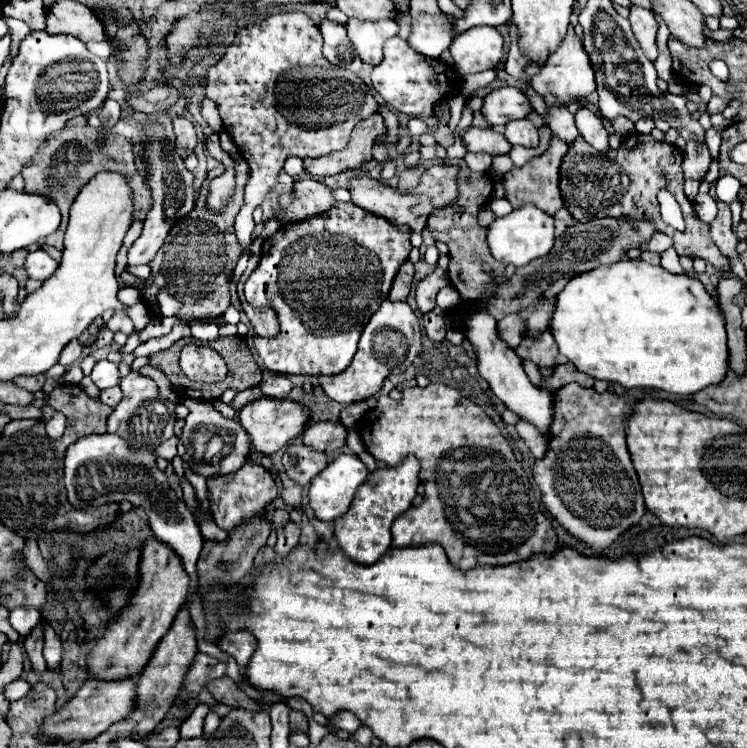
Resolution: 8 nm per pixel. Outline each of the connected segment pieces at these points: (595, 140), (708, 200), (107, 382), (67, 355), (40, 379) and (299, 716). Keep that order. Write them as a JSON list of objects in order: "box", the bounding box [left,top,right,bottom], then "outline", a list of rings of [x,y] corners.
[{"box":[575,108,609,154],"outline":[[[579,108],[575,112],[575,124],[577,124],[579,134],[599,154],[607,154],[609,152],[609,132],[605,130],[605,124],[593,112],[587,112],[587,108]]]},{"box":[694,193,718,224],"outline":[[[699,193],[694,200],[694,208],[699,218],[708,224],[713,221],[718,212],[717,203],[709,193]]]},{"box":[91,360,119,390],"outline":[[[101,360],[95,364],[93,372],[91,372],[91,378],[93,382],[97,384],[97,388],[105,390],[105,388],[113,388],[119,384],[119,370],[117,370],[117,364],[109,362],[109,360]]]},{"box":[59,340,83,366],"outline":[[[71,340],[71,344],[67,344],[67,348],[61,352],[59,364],[61,364],[61,366],[69,366],[69,364],[73,364],[75,360],[81,358],[81,350],[83,350],[83,346],[79,344],[79,340]]]},{"box":[13,374,45,392],"outline":[[[39,374],[39,376],[17,376],[15,380],[13,380],[17,386],[21,386],[21,388],[25,388],[25,390],[31,390],[31,392],[37,392],[37,390],[41,390],[43,388],[43,384],[45,384],[45,376],[43,374]]]},{"box":[289,710,309,732],"outline":[[[291,710],[291,714],[289,714],[289,730],[291,732],[305,732],[305,724],[309,724],[309,718],[303,712]]]}]

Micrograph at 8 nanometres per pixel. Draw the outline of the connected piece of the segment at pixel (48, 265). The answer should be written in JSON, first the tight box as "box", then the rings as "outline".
{"box":[25,250,57,280],"outline":[[[37,250],[37,252],[29,252],[25,270],[27,270],[29,278],[47,280],[57,270],[57,262],[45,250]]]}

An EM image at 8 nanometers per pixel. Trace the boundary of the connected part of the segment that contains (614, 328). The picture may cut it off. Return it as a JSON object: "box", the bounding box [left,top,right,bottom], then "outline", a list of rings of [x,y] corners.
{"box":[551,262,727,396],"outline":[[[617,262],[575,276],[561,292],[551,320],[559,352],[583,374],[597,380],[619,382],[625,388],[661,388],[671,394],[691,396],[707,386],[717,386],[727,374],[727,332],[719,302],[705,286],[687,276],[671,274],[647,262]]]}

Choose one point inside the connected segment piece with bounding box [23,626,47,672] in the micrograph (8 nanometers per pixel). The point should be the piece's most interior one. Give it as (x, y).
(33, 643)

